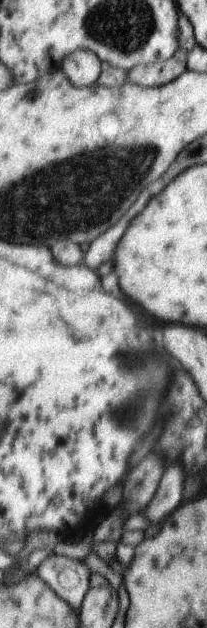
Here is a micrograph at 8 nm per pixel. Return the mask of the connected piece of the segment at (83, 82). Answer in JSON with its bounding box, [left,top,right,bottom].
[62,49,103,88]

